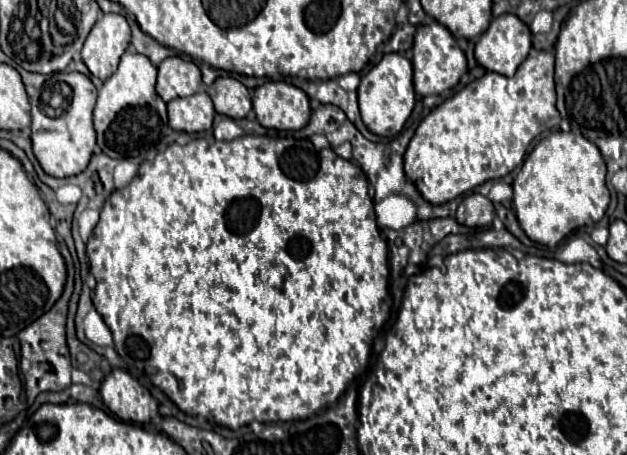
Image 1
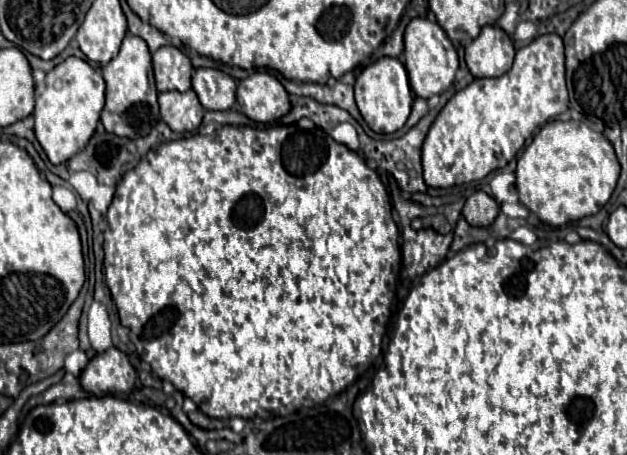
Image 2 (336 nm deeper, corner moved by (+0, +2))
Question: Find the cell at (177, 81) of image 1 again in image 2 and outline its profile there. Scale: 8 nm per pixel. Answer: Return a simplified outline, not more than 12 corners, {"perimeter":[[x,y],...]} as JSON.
{"perimeter":[[174,46],[152,54],[160,92],[192,88],[194,66]]}

